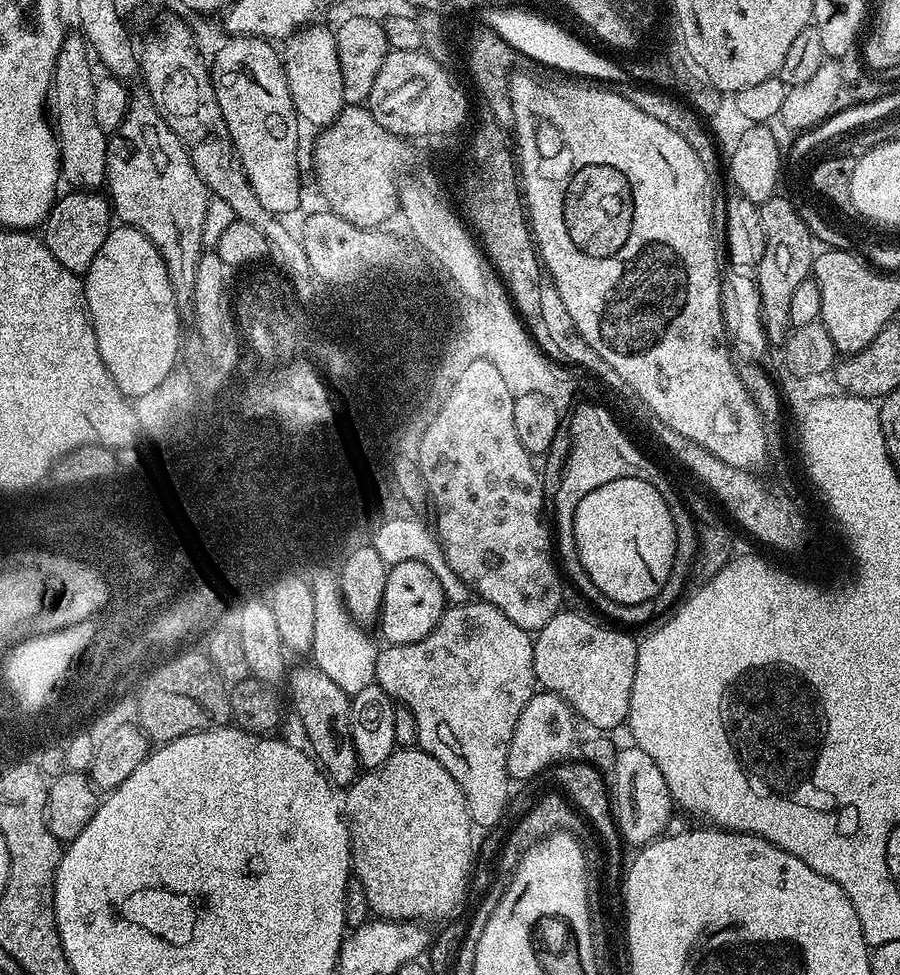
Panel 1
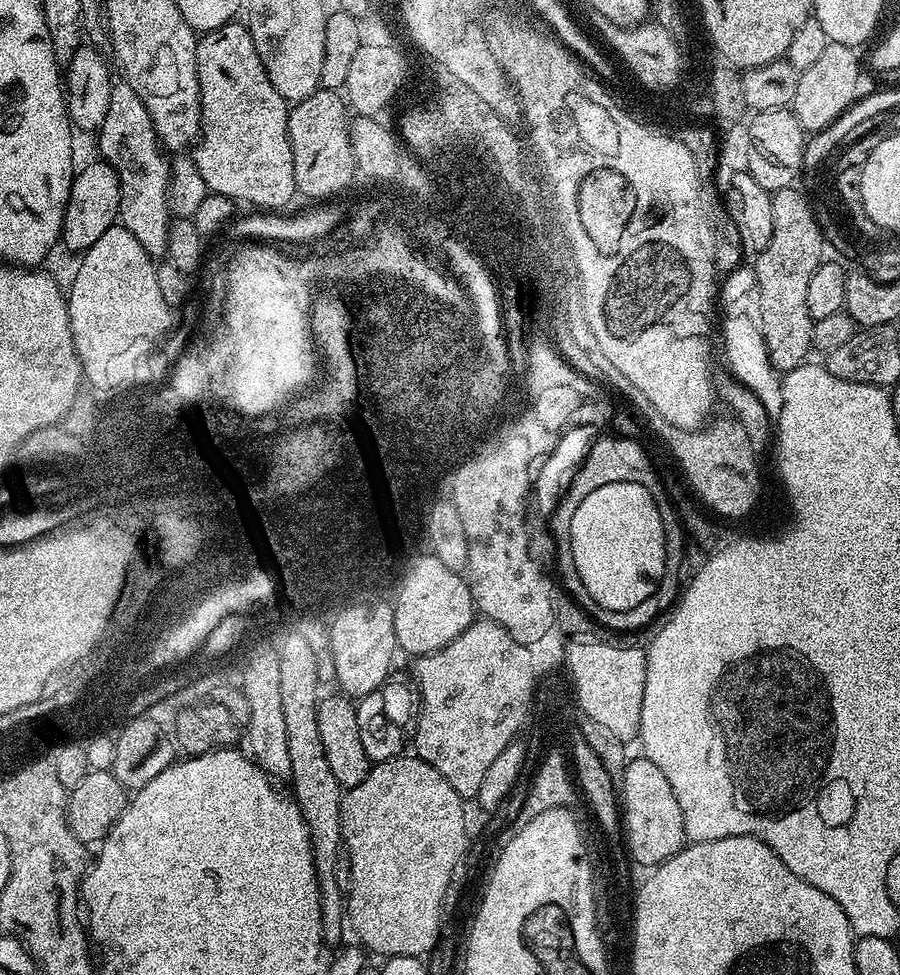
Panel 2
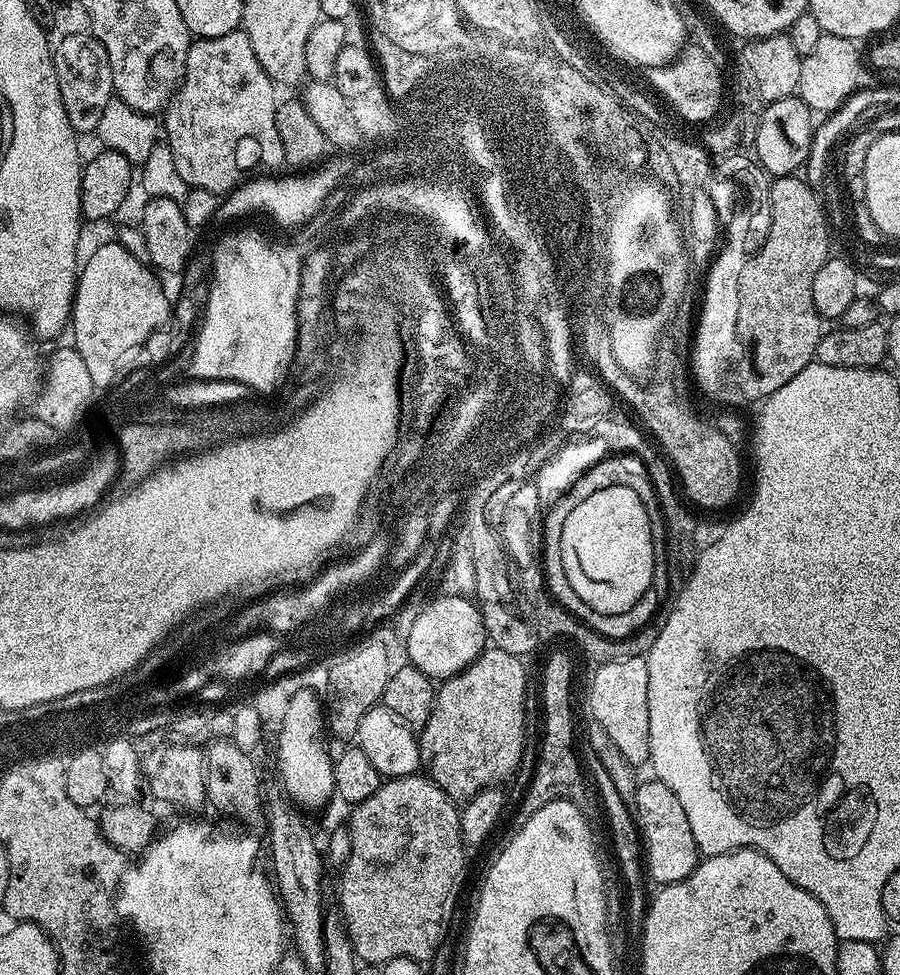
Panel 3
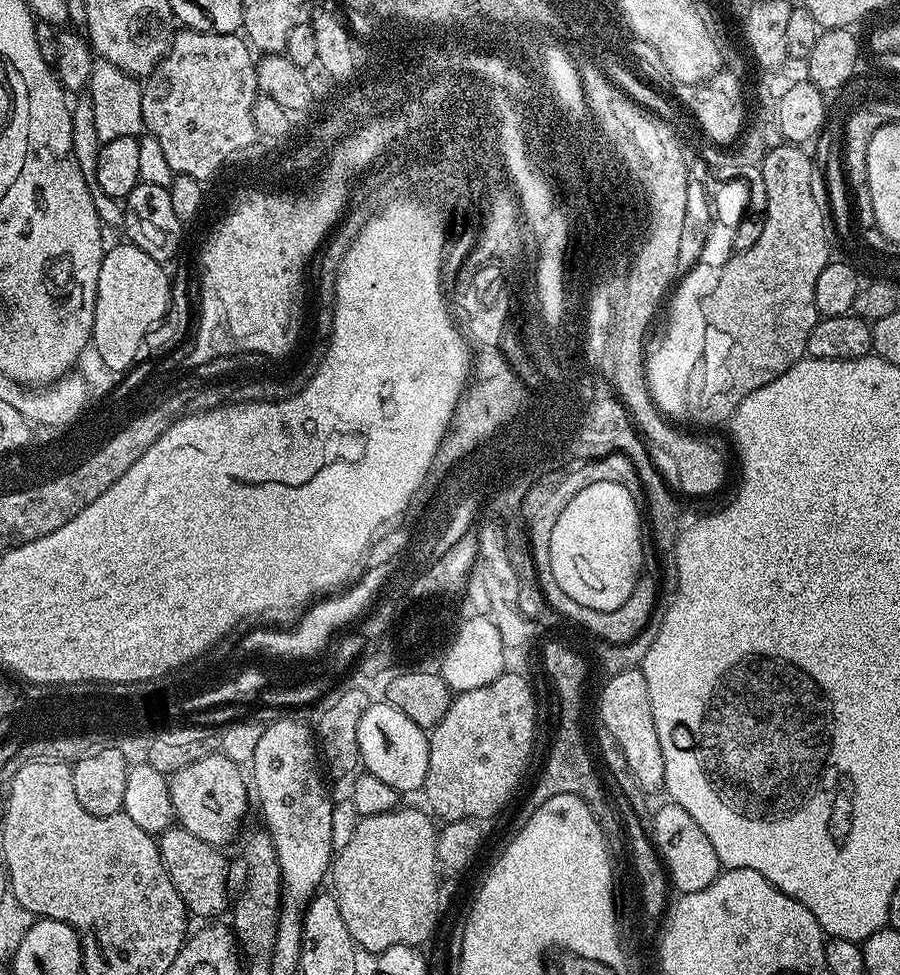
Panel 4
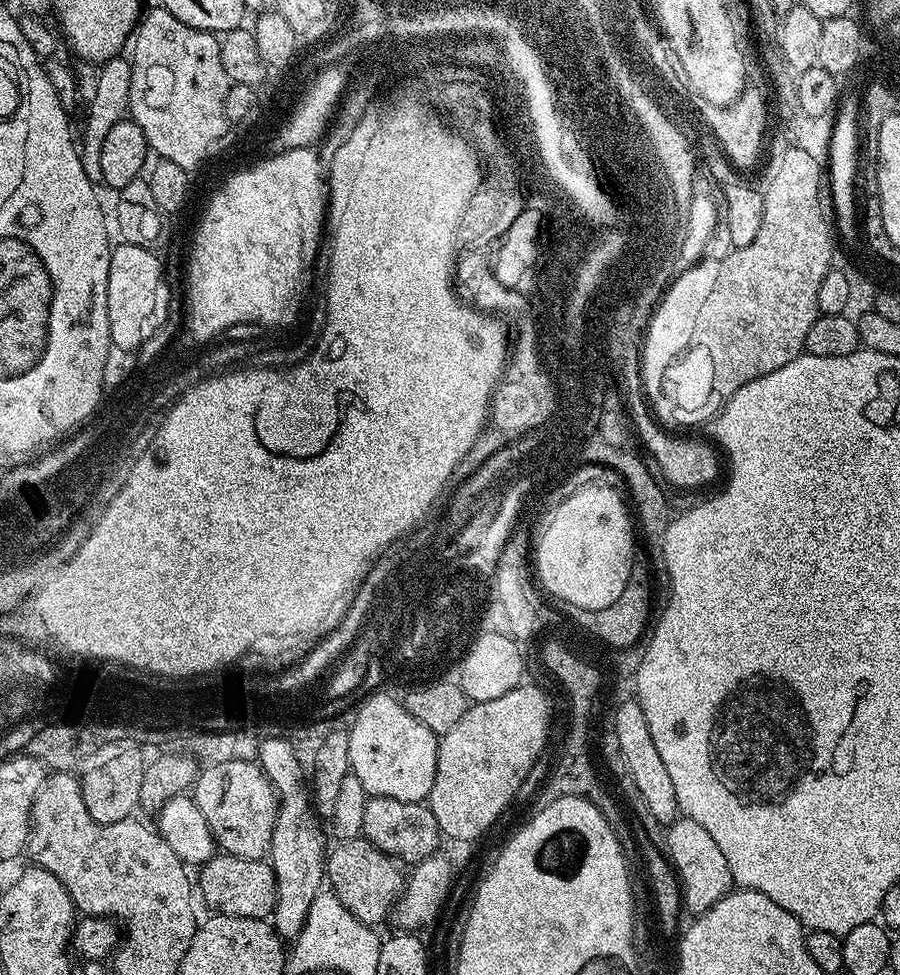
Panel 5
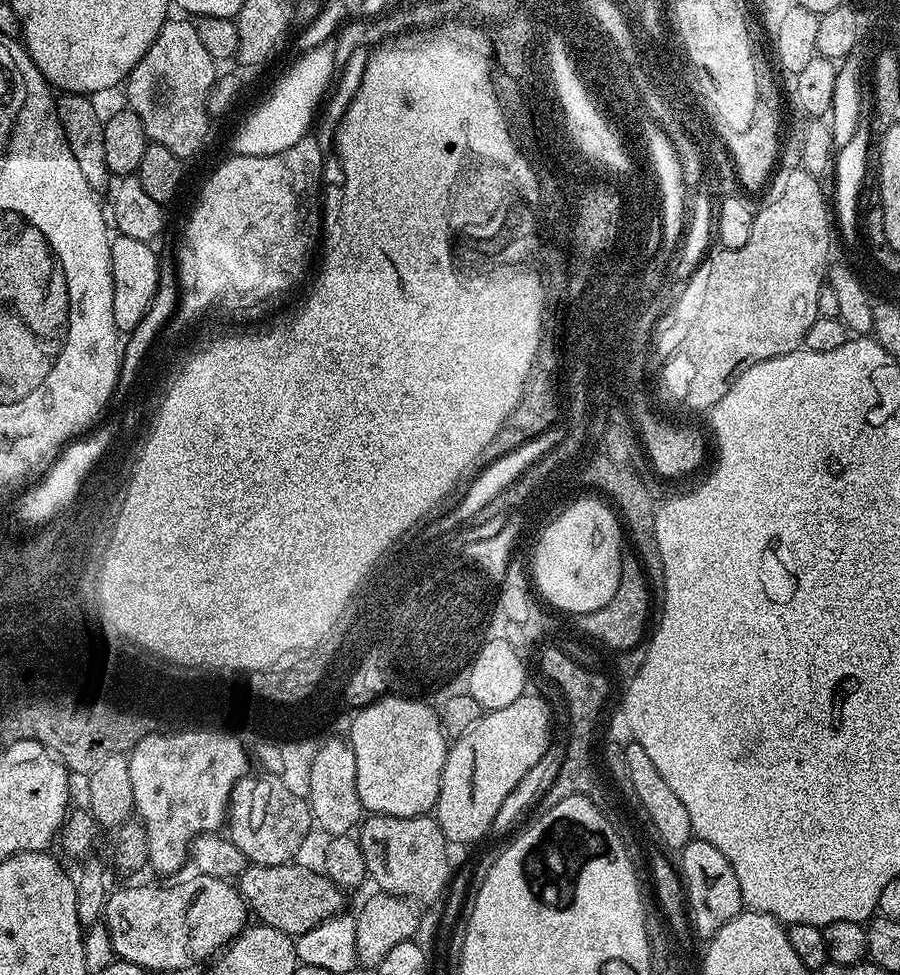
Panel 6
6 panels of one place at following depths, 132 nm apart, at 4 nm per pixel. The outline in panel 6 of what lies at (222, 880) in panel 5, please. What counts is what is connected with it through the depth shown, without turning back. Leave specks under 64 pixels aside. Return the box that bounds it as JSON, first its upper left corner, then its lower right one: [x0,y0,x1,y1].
[238,862,345,938]

